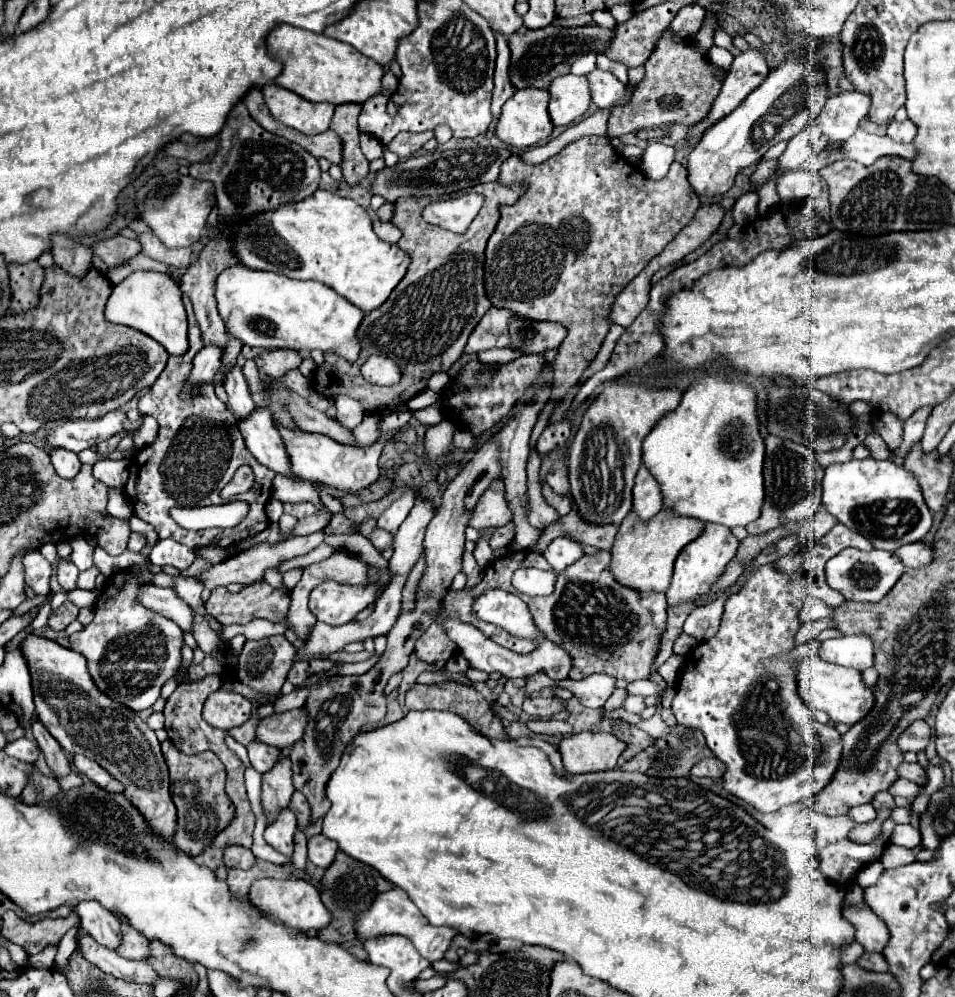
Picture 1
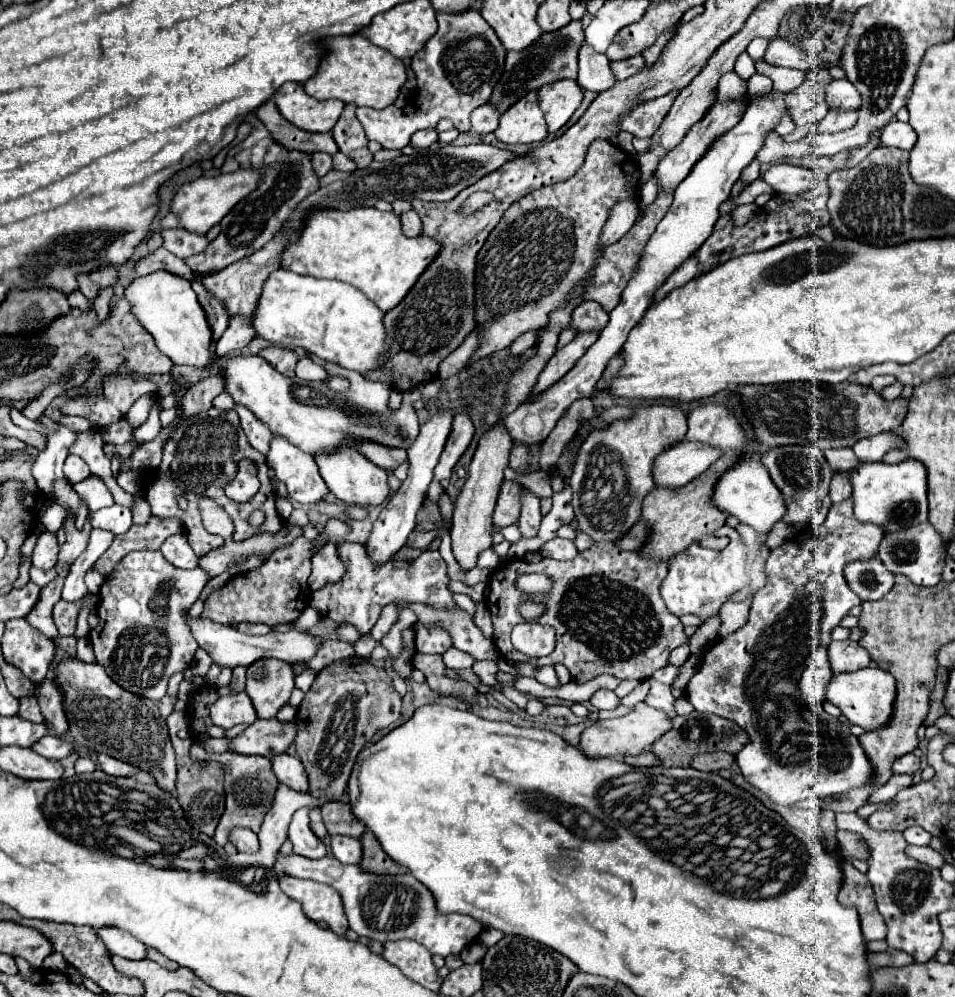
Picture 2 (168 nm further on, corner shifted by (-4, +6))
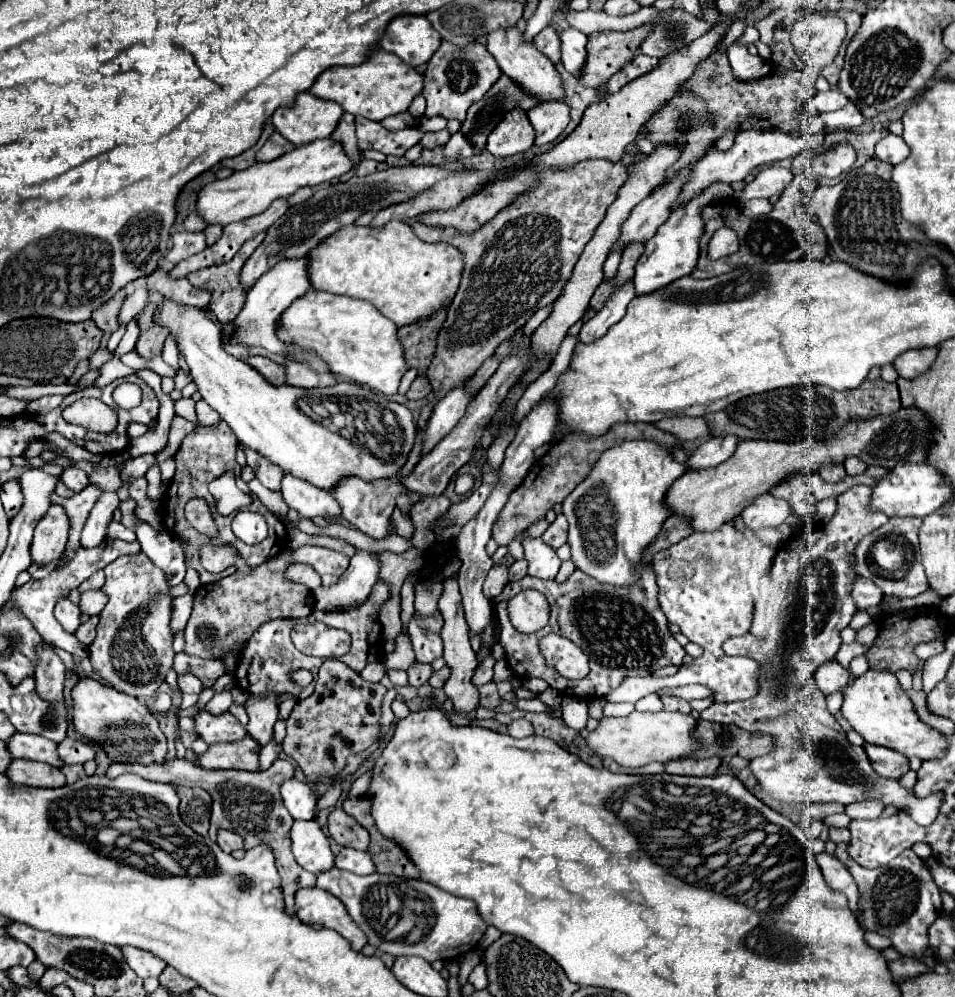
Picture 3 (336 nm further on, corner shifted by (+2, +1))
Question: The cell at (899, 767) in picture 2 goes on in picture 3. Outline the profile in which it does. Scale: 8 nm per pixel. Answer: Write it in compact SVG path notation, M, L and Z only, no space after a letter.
M865 743L865 751L867 751L869 761L871 761L873 769L877 771L877 775L881 775L885 779L899 779L901 775L905 775L909 771L909 759L903 757L901 753L895 753L887 747L869 745L869 743Z

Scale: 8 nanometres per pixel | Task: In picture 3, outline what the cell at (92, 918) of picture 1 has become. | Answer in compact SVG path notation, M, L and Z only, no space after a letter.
M121 947L123 949L123 959L127 965L139 975L139 977L159 977L161 971L165 969L165 961L159 957L151 955L149 951L135 949L135 947Z

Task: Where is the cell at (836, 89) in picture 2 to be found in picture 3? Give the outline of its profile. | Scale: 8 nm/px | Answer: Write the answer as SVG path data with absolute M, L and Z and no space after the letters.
M829 89L829 91L825 91L825 93L815 93L815 97L813 97L811 101L813 101L815 109L823 113L823 111L837 111L837 109L843 109L843 105L847 105L849 99L847 99L841 91Z

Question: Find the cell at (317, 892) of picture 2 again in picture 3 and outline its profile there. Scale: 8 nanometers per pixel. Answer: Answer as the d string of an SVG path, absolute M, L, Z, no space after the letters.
M311 887L295 893L295 915L307 925L321 925L341 933L355 951L367 943L365 933L353 923L345 905L331 893Z

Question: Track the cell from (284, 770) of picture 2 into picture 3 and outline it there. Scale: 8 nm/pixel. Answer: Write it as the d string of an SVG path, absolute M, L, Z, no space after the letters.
M295 777L283 781L281 797L293 819L313 819L317 795L313 793L313 789L307 783L303 783Z

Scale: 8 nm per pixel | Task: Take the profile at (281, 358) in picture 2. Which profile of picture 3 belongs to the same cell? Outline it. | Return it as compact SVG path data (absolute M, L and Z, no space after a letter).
M249 357L247 363L251 367L255 367L269 383L285 385L285 369L283 369L283 365L271 361L269 357Z

